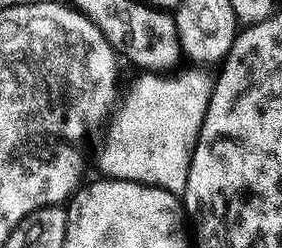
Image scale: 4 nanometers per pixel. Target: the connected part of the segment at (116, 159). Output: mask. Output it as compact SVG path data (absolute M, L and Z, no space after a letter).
M202 72L174 74L138 74L130 84L98 156L98 168L103 177L112 180L131 180L155 188L167 188L178 194L185 189L187 161L138 160L138 156L189 157L194 150L198 125L206 113L212 87L211 77Z

